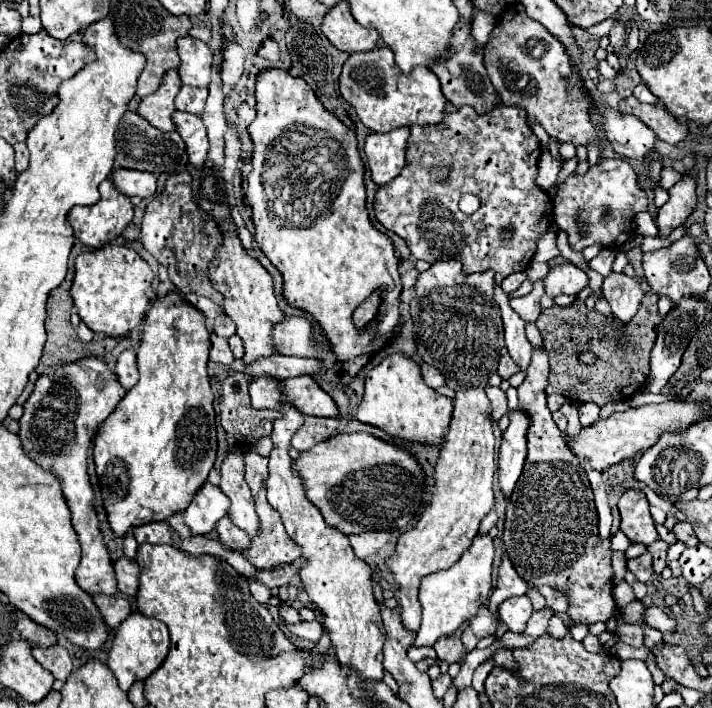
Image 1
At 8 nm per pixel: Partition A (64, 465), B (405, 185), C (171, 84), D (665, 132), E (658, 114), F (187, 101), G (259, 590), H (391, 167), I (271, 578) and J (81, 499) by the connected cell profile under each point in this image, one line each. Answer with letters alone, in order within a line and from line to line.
A J
B
C
D E
F
G
H
I

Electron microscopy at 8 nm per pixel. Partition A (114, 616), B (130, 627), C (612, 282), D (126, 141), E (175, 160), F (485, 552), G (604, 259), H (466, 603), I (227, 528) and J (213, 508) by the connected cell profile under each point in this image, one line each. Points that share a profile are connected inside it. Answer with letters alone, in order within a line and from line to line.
A
B
C
D E
F H
G
I
J

